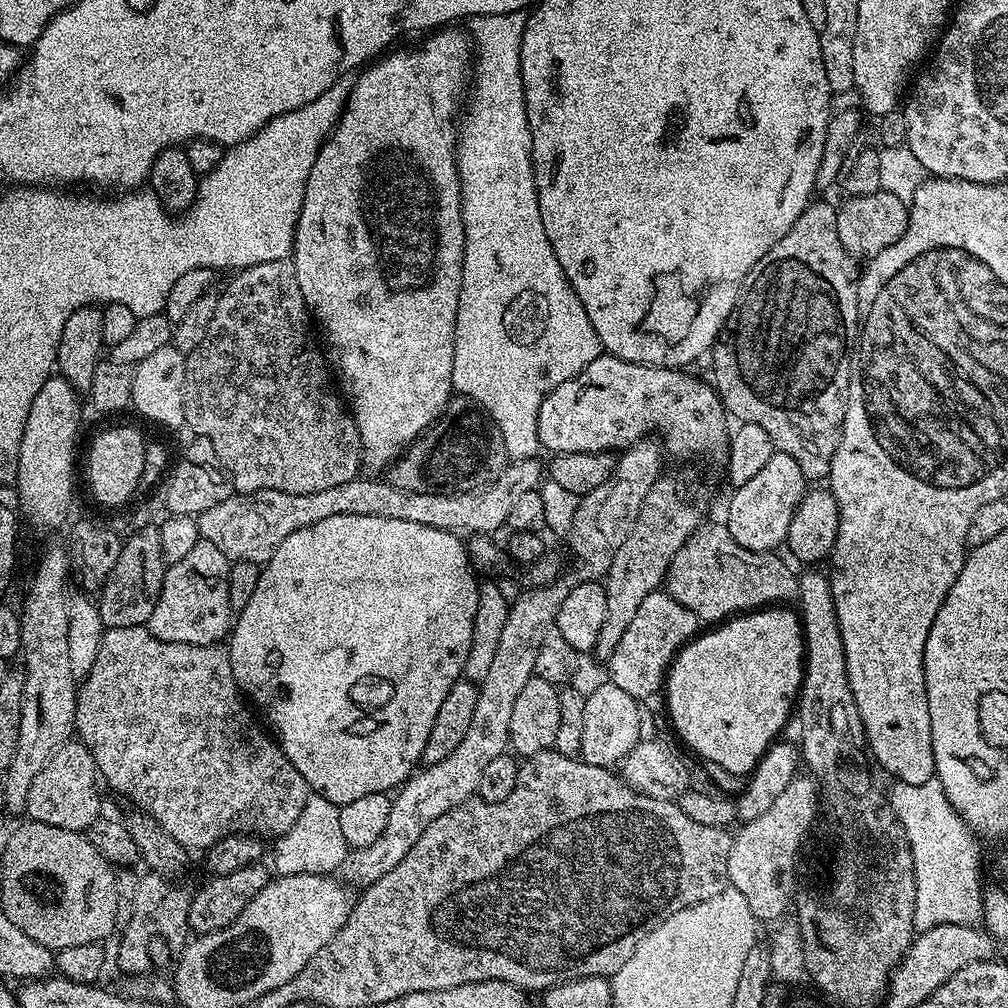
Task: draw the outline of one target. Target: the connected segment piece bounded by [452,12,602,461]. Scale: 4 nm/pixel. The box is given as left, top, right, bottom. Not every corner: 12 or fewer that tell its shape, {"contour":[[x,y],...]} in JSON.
{"contour":[[524,12],[471,17],[452,387],[509,461],[602,354],[538,210]]}

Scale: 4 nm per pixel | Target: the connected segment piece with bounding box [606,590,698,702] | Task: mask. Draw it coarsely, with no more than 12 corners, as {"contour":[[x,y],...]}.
{"contour":[[642,598],[606,668],[638,702],[663,689],[695,614]]}

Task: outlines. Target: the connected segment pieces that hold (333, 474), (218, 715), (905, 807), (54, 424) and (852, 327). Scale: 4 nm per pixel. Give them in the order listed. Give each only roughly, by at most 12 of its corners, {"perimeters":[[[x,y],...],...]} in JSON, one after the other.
{"perimeters":[[[291,259],[241,268],[184,423],[240,494],[362,472]],[[107,629],[74,732],[183,848],[310,795],[227,655]],[[939,780],[895,781],[917,931],[975,925],[979,839]],[[34,394],[14,491],[23,519],[56,528],[76,488],[79,399]],[[813,202],[711,349],[805,481],[848,409],[861,269]]]}

